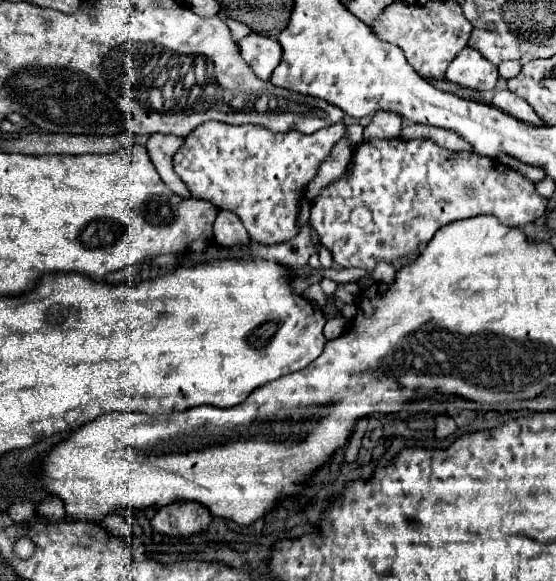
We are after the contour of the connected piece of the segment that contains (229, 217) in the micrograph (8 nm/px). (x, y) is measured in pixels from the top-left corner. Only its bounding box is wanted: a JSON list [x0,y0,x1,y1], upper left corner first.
[214,210,250,250]

